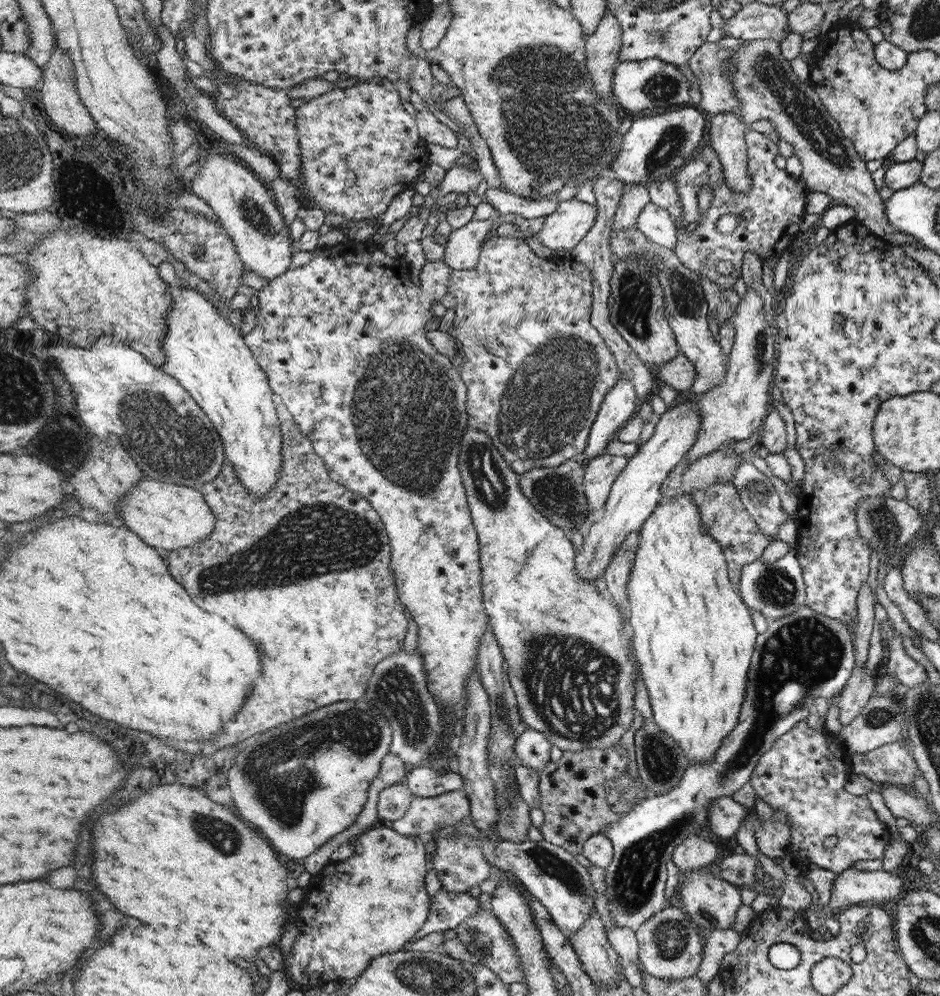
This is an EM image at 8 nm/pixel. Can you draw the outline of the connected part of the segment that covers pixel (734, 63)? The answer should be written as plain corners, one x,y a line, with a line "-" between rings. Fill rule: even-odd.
771,38
744,41
742,47
733,51
729,75
733,80
736,96
741,102
740,117
747,125
762,119
768,119
775,126
775,131
779,134
779,137
793,144
793,154
800,159
804,168
800,178
806,181
812,191
825,192
832,199
841,201
846,207
854,208
857,214
856,220
863,223
872,234
878,235
881,239
885,239
894,245
910,245
919,242
912,235
893,229
886,216
886,201
880,197
879,190
876,189
872,173
868,171
865,160
861,156
856,159
856,147
849,138
846,138
837,119
829,114
829,110
821,101
820,93
810,84
800,82
794,74
794,70
790,67
790,63
791,61
784,59
780,52
779,42

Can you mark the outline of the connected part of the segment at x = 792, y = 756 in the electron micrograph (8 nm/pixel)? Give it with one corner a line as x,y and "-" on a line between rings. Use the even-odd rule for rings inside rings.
802,720
777,738
772,748
760,758
749,780
756,798
768,803
772,809
786,813
791,833
788,852
804,872
810,863
814,863
840,875
858,861
882,859
891,838
891,834
884,834
882,822
876,818
868,798
846,792
846,780
852,766
851,760
846,758
846,750
838,750
838,741
836,736
830,738
-
829,836
838,838
838,844
831,851
822,845

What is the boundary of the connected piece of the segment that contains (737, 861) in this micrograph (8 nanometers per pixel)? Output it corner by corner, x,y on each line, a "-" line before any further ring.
750,854
728,856
720,864
720,878
736,886
754,884
758,865
758,858

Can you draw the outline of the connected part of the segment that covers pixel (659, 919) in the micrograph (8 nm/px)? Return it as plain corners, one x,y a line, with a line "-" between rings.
666,906
636,930
635,936
639,948
639,962
646,973
665,980
697,976
703,959
704,938
700,928
680,906

